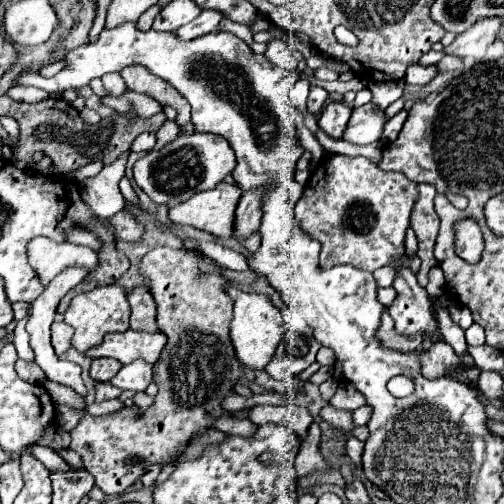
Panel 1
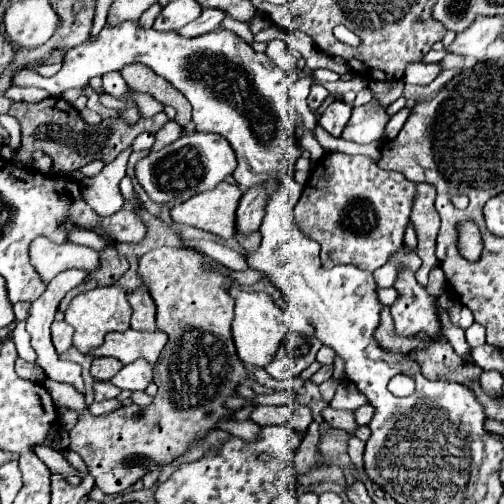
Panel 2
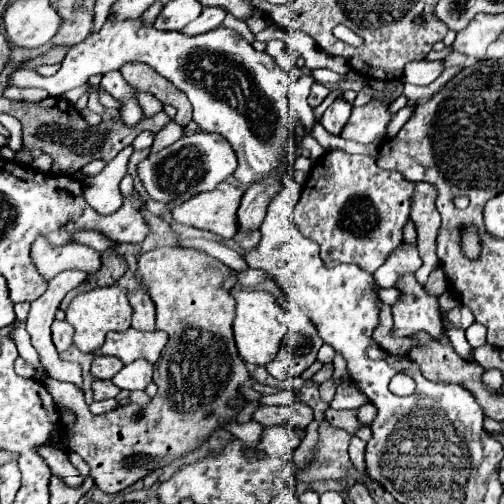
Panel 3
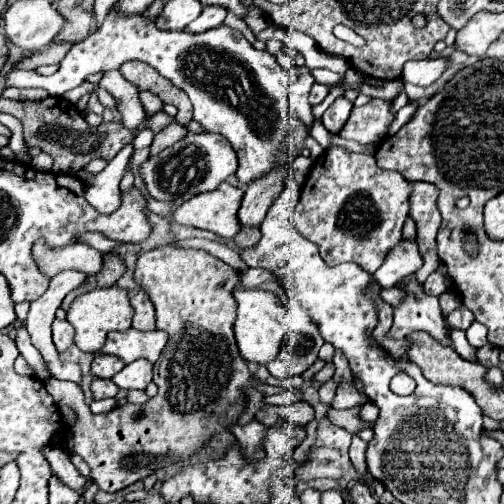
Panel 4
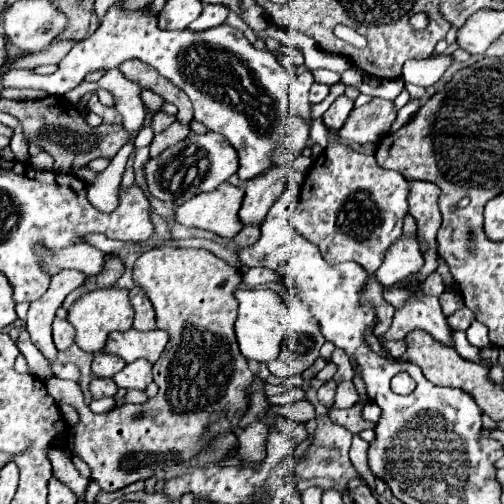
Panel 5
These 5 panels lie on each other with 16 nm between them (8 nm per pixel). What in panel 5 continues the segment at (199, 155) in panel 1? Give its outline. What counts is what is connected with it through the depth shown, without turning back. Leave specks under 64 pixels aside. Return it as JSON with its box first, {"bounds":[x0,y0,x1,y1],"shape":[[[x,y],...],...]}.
{"bounds":[142,132,238,204],"shape":[[[208,132],[208,134],[188,134],[178,144],[150,158],[142,170],[148,184],[148,192],[154,198],[182,204],[200,192],[216,190],[236,172],[236,168],[238,168],[236,150],[228,144],[228,140],[224,140],[224,136]]]}

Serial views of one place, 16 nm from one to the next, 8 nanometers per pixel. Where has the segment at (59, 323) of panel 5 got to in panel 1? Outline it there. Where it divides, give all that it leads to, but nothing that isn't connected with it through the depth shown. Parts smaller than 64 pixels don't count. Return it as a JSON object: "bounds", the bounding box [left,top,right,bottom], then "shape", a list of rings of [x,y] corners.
{"bounds":[52,322,74,356],"shape":[[[64,322],[52,324],[52,348],[58,356],[62,356],[70,348],[72,334],[74,334],[74,330],[68,324],[64,324]]]}

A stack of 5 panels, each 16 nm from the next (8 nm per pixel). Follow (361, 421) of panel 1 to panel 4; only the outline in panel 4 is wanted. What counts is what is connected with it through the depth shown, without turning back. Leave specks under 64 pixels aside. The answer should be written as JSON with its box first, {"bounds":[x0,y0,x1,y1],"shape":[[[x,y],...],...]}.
{"bounds":[360,402,378,422],"shape":[[[366,402],[362,408],[360,408],[360,420],[362,422],[374,422],[378,418],[378,408],[372,404],[372,402]]]}

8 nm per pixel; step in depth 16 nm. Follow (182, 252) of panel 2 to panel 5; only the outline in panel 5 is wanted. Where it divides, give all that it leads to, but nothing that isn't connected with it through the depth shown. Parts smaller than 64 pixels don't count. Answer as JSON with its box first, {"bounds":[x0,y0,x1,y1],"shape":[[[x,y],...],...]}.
{"bounds":[46,246,254,492],"shape":[[[160,246],[144,252],[134,266],[134,282],[146,292],[156,310],[156,326],[170,334],[170,340],[154,364],[154,382],[158,384],[158,394],[146,404],[122,404],[112,412],[94,414],[86,404],[82,390],[72,380],[46,380],[46,390],[52,394],[56,404],[72,406],[80,420],[70,428],[70,452],[78,454],[92,470],[92,480],[100,484],[104,492],[116,492],[126,488],[136,480],[146,480],[148,476],[172,466],[180,460],[196,456],[210,440],[220,432],[230,432],[242,418],[248,408],[246,386],[254,380],[254,374],[248,368],[248,362],[240,356],[234,320],[236,320],[236,298],[234,290],[240,284],[240,272],[216,258],[208,250],[196,248],[170,248]]]}

